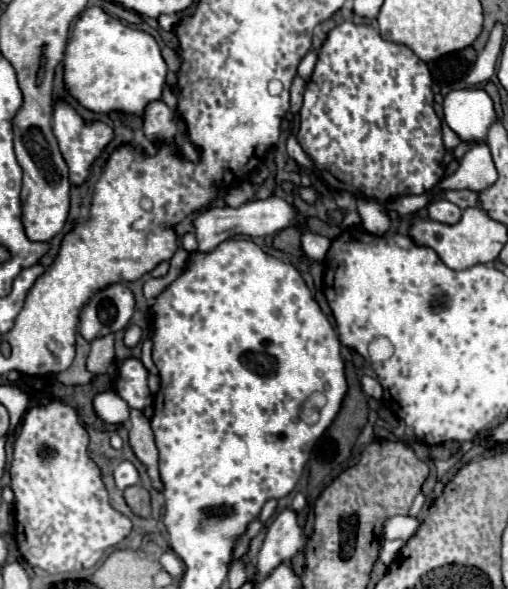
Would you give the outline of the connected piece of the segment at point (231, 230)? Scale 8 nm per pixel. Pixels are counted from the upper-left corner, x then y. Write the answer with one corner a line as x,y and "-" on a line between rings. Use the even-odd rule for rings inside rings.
269,197
265,201
251,201
245,203
237,209
233,207
213,207
207,211
201,211
195,221
193,221
193,233
199,241
199,251
209,253
213,251
219,243
227,241
233,235
247,235
247,237
265,237
273,235
279,229
285,229
291,223
297,223
297,211
283,199
279,197

